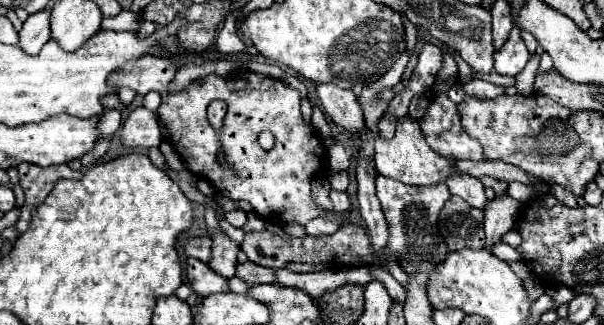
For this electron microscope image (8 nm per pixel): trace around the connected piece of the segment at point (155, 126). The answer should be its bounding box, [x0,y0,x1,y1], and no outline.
[121,107,163,147]

